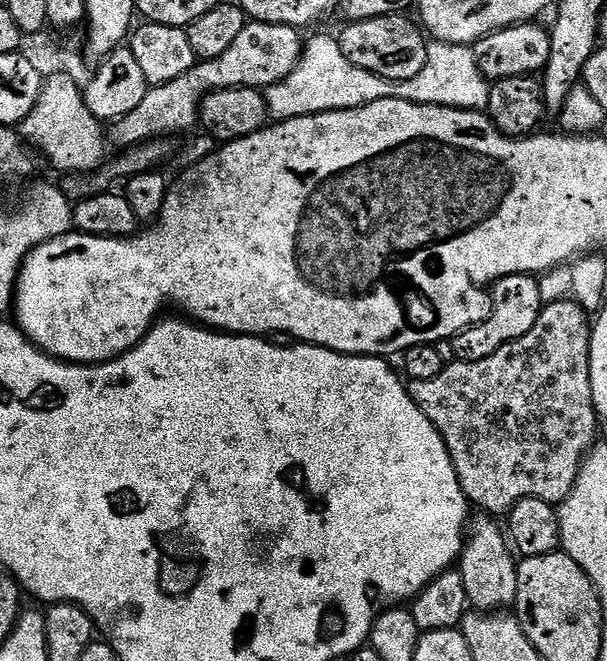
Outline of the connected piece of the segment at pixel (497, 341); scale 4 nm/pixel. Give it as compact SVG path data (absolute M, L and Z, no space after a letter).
M535 275L503 276L501 280L495 281L491 289L488 319L480 324L473 324L465 332L452 337L450 347L453 357L462 362L482 362L482 358L490 358L490 354L522 338L522 334L530 334L530 330L534 330L534 322L538 322L540 309L544 305L540 282Z

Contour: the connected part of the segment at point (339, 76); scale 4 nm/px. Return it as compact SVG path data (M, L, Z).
M316 36L304 45L298 66L282 82L271 84L264 92L269 117L277 121L293 120L323 112L354 110L379 100L409 100L415 104L433 104L443 108L465 108L468 112L487 109L490 81L482 74L476 53L467 44L429 43L426 66L409 80L383 80L370 70L362 70L342 54L339 39Z

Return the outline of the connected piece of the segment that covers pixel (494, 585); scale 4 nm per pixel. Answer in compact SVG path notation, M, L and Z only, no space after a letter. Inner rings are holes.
M480 514L471 521L467 533L464 550L458 561L458 571L462 574L462 582L466 582L466 594L469 605L481 612L498 612L508 610L516 603L518 594L518 563L509 537L505 529L495 524L493 517Z

